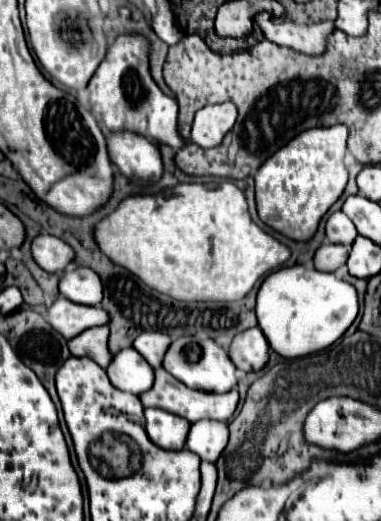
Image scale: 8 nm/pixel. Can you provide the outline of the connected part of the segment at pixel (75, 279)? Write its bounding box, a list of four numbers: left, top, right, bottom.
[60,267,102,305]

